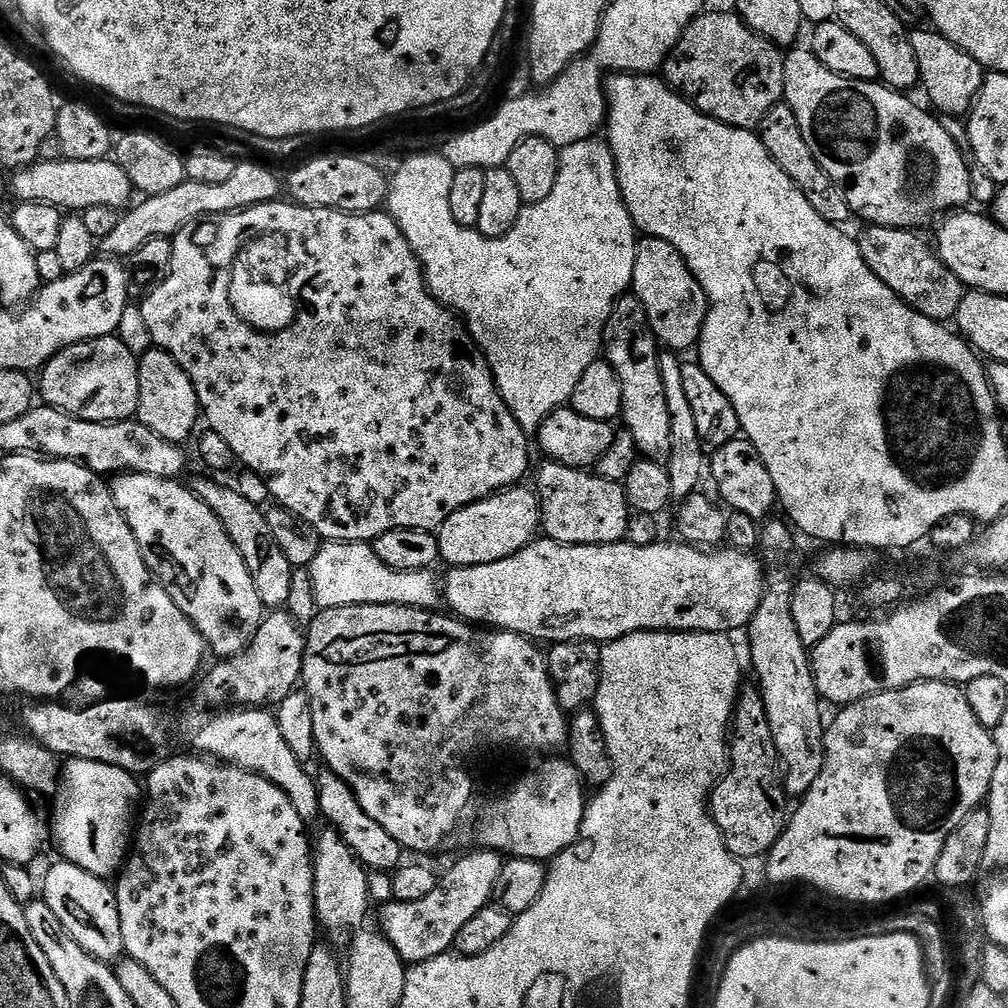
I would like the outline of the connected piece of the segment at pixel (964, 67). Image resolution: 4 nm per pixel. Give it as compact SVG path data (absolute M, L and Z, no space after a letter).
M927 31L911 33L914 55L918 58L920 84L922 89L924 88L925 94L928 95L929 102L927 101L927 103L937 113L944 116L967 117L968 113L972 111L972 105L976 102L976 95L984 85L986 69L974 58L970 58L970 54L966 54L961 48L954 46L954 42L950 42L939 32Z

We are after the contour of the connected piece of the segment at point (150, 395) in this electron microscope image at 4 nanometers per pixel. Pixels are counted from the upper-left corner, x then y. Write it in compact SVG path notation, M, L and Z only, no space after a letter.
M153 347L139 357L140 373L138 374L138 406L135 419L142 426L154 430L158 438L166 438L171 444L187 445L187 440L197 431L196 423L201 423L202 413L198 394L194 390L194 382L161 348Z

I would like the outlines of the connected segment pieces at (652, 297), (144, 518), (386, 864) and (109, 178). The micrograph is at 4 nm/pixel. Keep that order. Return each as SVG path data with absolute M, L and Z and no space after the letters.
M644 236L637 243L631 291L642 302L648 325L665 349L684 354L687 348L695 349L699 345L704 320L708 316L708 299L698 278L694 278L682 254L678 254L670 242Z
M122 472L110 480L112 497L118 506L118 510L126 518L130 530L140 547L140 556L146 562L146 566L153 576L160 581L166 594L174 598L178 610L194 622L194 626L202 634L205 645L217 652L217 657L227 658L237 656L244 651L254 638L258 626L264 620L266 609L258 598L258 590L254 586L254 578L242 558L238 554L238 546L226 534L222 522L198 498L193 494L191 487L179 479L167 480L150 474L138 474L137 472Z
M327 770L321 772L321 776L316 780L320 816L332 823L329 825L340 835L342 842L346 842L348 849L356 855L365 869L389 874L395 872L405 859L403 858L406 856L405 849L401 848L397 840L390 838L390 833L382 826L378 826L378 822L374 822L374 818L370 818L366 810L362 810L358 798L352 793L352 787L345 780L335 776L333 772Z
M112 158L90 162L66 159L58 162L40 160L27 168L19 169L13 176L16 177L12 180L12 192L17 196L17 201L51 204L54 208L67 210L72 214L82 214L90 206L110 206L124 210L129 207L134 196L134 189L126 170L122 170L122 166Z

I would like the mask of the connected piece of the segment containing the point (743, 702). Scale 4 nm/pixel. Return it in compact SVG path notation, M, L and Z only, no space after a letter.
M741 687L736 697L736 711L730 725L730 759L727 769L720 777L710 797L710 811L722 838L726 842L726 850L741 862L752 860L755 856L767 857L778 838L784 832L790 819L790 797L784 790L784 777L780 762L780 751L774 742L774 730L770 730L770 718L766 714L766 702L762 698L759 687Z

